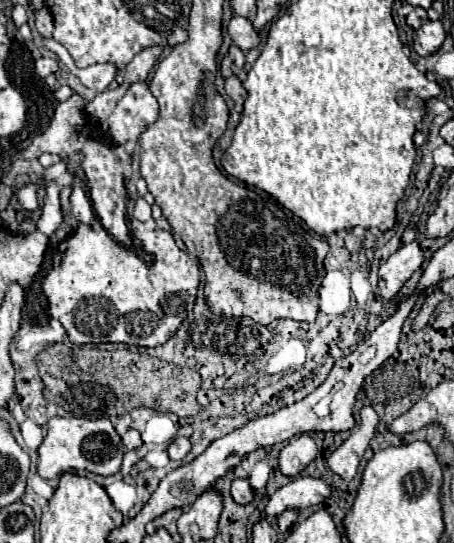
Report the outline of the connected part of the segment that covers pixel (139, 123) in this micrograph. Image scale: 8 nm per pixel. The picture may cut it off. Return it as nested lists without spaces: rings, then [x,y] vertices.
[[[145,82],[131,84],[107,120],[107,138],[115,146],[137,142],[141,132],[147,130],[147,126],[151,126],[157,116],[159,106],[149,92],[149,86]]]

